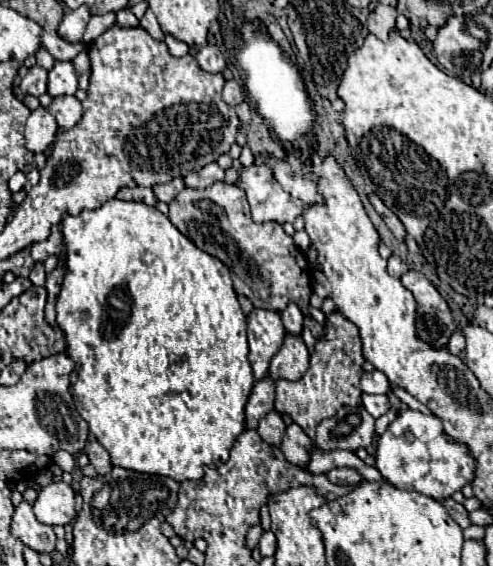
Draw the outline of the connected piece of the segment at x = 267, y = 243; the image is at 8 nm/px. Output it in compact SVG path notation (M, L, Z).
M224 181L214 183L208 189L184 189L170 203L170 221L180 233L184 233L198 249L212 257L218 257L234 275L234 289L238 295L248 297L254 307L284 311L288 303L296 303L304 315L308 315L312 281L308 277L308 261L304 253L294 245L292 237L276 221L254 223L244 191L238 185Z

